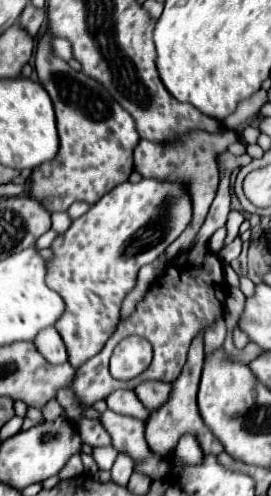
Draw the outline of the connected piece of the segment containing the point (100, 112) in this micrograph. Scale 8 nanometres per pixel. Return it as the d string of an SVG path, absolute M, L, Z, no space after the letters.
M45 31L37 45L35 69L39 83L53 99L61 147L55 159L35 167L31 195L53 213L67 211L75 201L87 201L93 205L113 187L127 181L133 171L133 149L141 137L133 117L109 97L109 91L99 81L91 81L91 77L71 69L67 61L57 57L51 41L51 31Z

